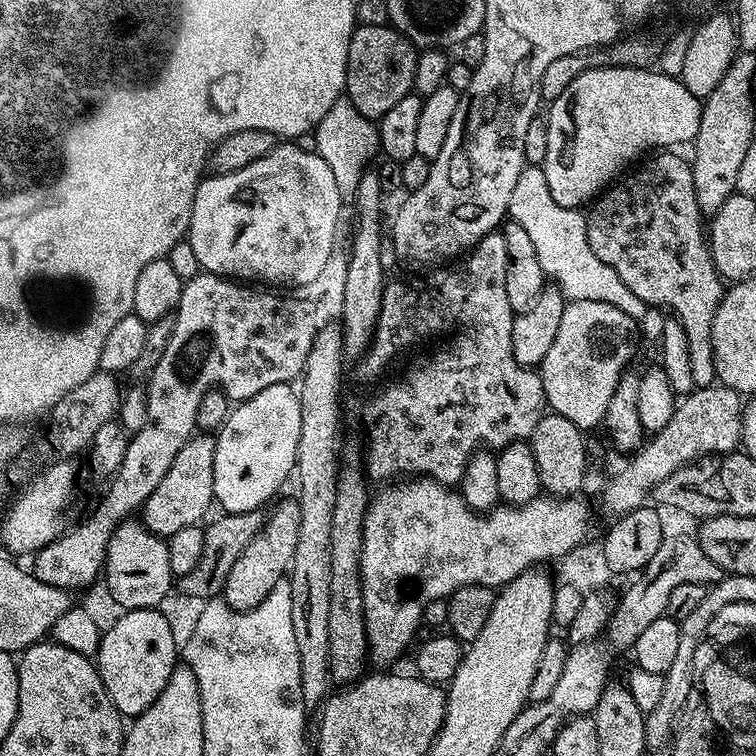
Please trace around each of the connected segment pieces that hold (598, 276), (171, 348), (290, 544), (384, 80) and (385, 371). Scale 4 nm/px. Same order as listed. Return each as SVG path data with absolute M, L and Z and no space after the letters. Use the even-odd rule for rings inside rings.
M525 166L522 174L518 174L518 182L510 193L508 216L511 223L522 226L530 234L545 277L568 300L606 302L610 306L618 306L622 314L630 314L637 322L644 319L650 310L649 305L644 304L642 298L638 298L638 294L634 294L630 286L626 286L626 282L622 282L622 278L618 278L618 274L598 258L598 254L594 254L594 250L590 250L590 242L584 239L584 220L576 220L575 211L558 206L558 202L550 198L550 186L546 186L543 167Z
M201 271L199 276L183 281L180 289L180 303L174 313L174 328L170 342L163 351L152 374L146 380L148 397L146 398L146 426L131 433L126 454L118 466L115 476L107 481L108 489L100 500L100 505L89 514L88 520L81 522L77 528L69 527L64 535L50 542L45 548L35 553L36 568L34 575L42 582L55 588L69 590L87 589L97 583L104 567L104 555L108 549L108 539L114 530L133 515L132 511L143 509L146 498L158 490L170 462L174 462L178 450L197 431L196 415L198 402L208 392L219 390L229 401L239 402L254 398L266 386L275 384L292 384L304 371L304 363L312 349L318 327L314 306L310 302L299 301L289 294L275 296L275 291L259 292L259 287L245 286L232 278L215 276L213 272Z
M295 499L279 500L275 501L276 509L267 513L262 530L254 534L246 550L238 554L238 562L234 562L230 574L226 574L222 600L233 608L233 613L255 613L260 604L275 593L276 585L285 579L286 573L292 567L294 546L298 546L300 506Z
M361 23L352 31L346 58L346 100L373 122L413 91L418 49L401 32L384 24ZM385 24L385 25L384 25Z
M497 230L486 234L471 249L468 261L457 272L448 272L429 284L419 288L416 284L407 284L404 280L389 279L384 285L380 313L376 323L376 333L372 335L372 342L367 352L360 357L356 368L356 388L360 391L360 420L364 423L364 436L368 439L368 464L366 472L369 477L387 481L389 478L399 477L401 474L411 474L416 478L437 480L440 484L449 486L459 485L464 467L468 465L468 458L481 446L488 450L499 450L512 444L516 440L527 441L531 437L534 426L546 415L546 401L544 387L540 381L539 371L523 368L514 358L512 349L512 318L513 310L510 298L506 298L506 238L503 231Z

